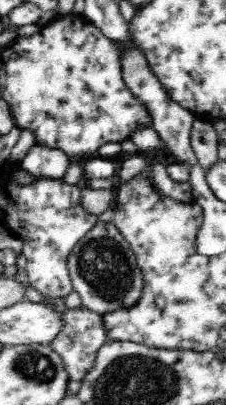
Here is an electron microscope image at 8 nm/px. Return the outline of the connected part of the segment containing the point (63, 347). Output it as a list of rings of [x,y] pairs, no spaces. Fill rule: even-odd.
[[[84,306],[60,312],[63,317],[63,329],[57,335],[57,339],[49,345],[64,359],[65,369],[68,371],[70,379],[84,383],[89,370],[96,365],[96,357],[100,347],[108,342],[103,316]]]

